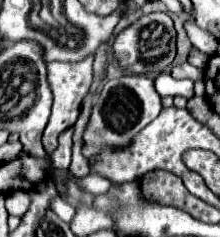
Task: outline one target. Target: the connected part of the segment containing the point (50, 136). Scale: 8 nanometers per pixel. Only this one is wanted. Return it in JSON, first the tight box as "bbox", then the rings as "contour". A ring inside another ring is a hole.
{"bbox":[43,56,93,152],"contour":[[[85,56],[79,62],[59,62],[59,60],[49,62],[49,72],[47,74],[49,74],[51,90],[53,90],[53,112],[51,112],[51,118],[49,118],[47,128],[43,132],[43,148],[47,152],[53,152],[57,148],[59,134],[65,132],[67,128],[71,128],[77,122],[79,112],[81,112],[81,102],[87,96],[89,84],[91,84],[91,78],[93,78],[91,64],[93,64],[93,56]]]}

